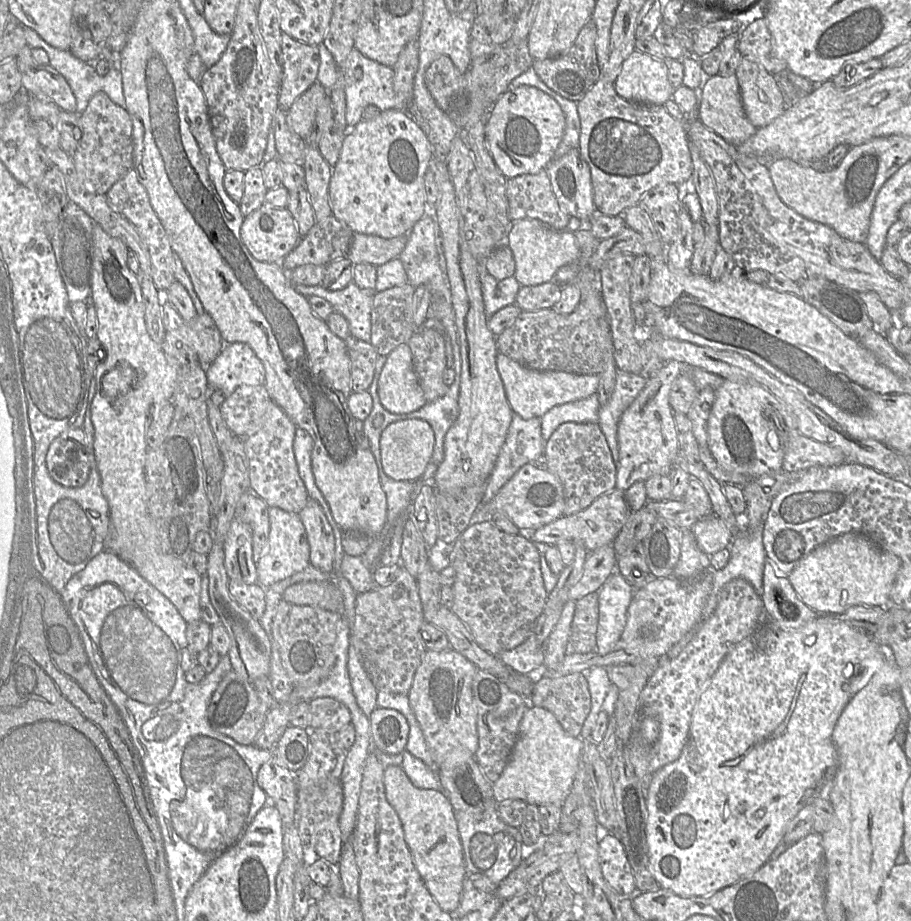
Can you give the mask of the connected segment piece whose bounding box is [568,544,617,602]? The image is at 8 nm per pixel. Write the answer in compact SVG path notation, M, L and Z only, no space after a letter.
M612 544L589 552L578 581L569 589L568 600L576 602L590 593L597 593L616 570L616 564L617 556Z

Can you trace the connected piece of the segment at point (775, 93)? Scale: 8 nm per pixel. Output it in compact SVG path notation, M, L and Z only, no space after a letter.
M742 56L735 75L746 116L756 128L770 124L783 113L780 88L762 65Z

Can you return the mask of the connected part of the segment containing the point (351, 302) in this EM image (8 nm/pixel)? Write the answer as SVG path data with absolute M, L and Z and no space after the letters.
M354 281L337 291L330 291L322 286L294 285L294 287L305 297L324 298L347 320L351 336L364 342L370 342L371 310L376 291L362 289Z

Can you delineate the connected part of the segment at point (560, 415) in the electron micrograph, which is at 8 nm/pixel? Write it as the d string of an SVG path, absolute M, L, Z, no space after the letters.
M596 392L587 398L555 406L541 418L541 433L547 440L565 422L596 423L600 404Z

